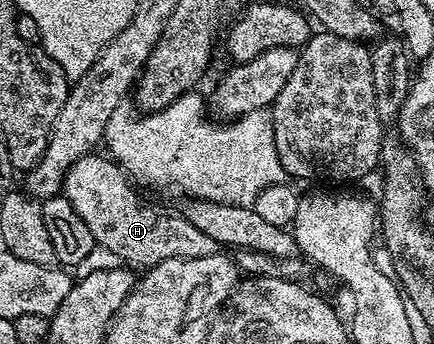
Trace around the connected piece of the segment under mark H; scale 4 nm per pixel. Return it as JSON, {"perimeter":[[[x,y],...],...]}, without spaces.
{"perimeter":[[[89,155],[78,159],[69,167],[68,173],[64,177],[62,188],[63,196],[68,198],[68,202],[82,215],[82,223],[90,227],[90,235],[94,235],[96,244],[106,247],[106,251],[114,251],[121,262],[128,267],[151,267],[162,263],[166,259],[198,259],[202,255],[214,255],[221,252],[222,246],[210,236],[190,223],[183,212],[171,213],[168,209],[159,209],[156,205],[140,205],[140,197],[132,190],[133,182],[127,173],[120,168],[117,162],[107,156],[96,157]]]}

